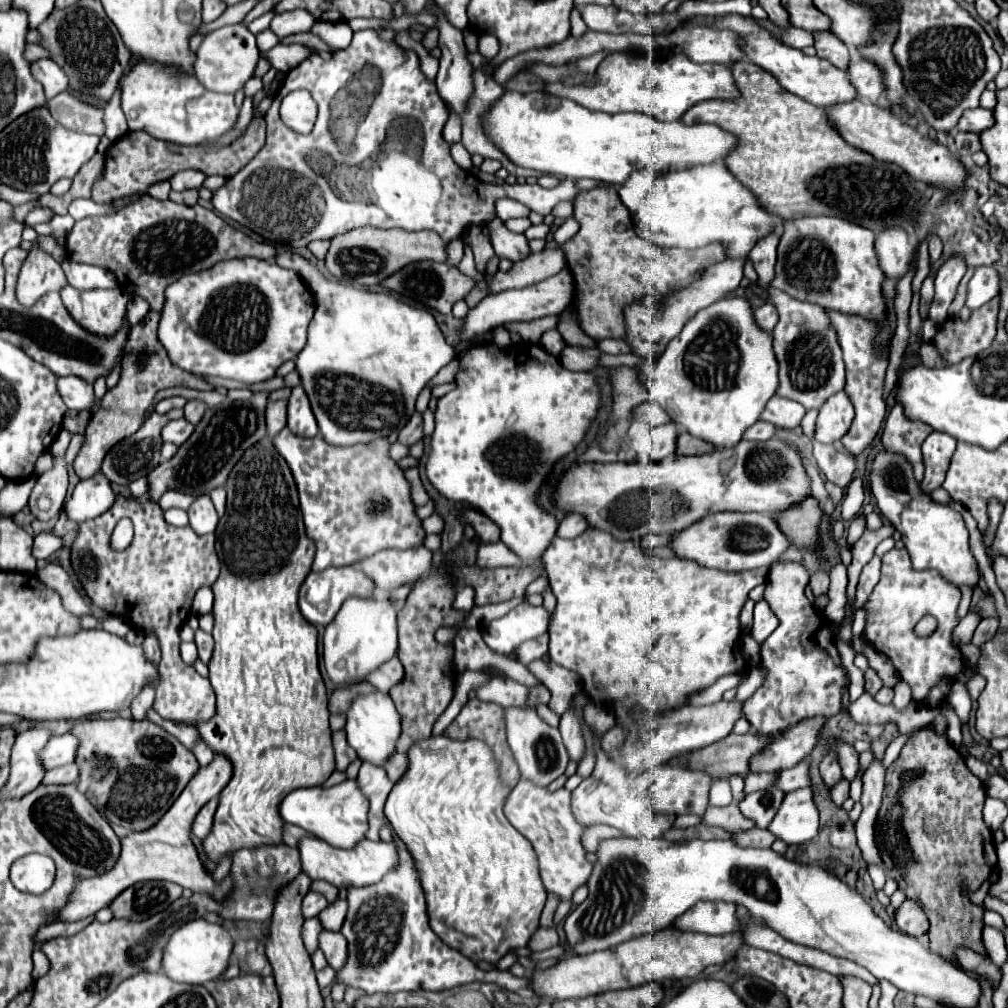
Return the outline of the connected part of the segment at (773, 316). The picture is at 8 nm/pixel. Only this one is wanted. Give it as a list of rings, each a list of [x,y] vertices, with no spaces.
[[[763,304],[763,306],[759,306],[759,308],[755,310],[753,316],[755,316],[755,322],[757,322],[757,326],[759,326],[761,330],[771,332],[773,326],[777,324],[777,310],[775,310],[771,304]]]

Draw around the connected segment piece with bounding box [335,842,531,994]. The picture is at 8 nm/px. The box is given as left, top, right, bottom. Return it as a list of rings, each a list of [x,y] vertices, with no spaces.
[[[399,842],[399,868],[389,872],[383,880],[365,888],[349,888],[349,912],[341,934],[347,938],[349,956],[345,966],[335,974],[335,984],[347,988],[361,988],[367,994],[401,992],[401,990],[449,990],[475,980],[495,982],[503,990],[531,988],[529,978],[517,978],[509,970],[479,970],[469,958],[449,948],[429,926],[425,892],[421,888],[419,870],[413,856]]]

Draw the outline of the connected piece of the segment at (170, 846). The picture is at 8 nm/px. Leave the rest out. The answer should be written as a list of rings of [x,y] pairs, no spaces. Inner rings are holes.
[[[215,756],[207,768],[199,768],[199,772],[193,776],[193,780],[183,790],[181,798],[167,810],[167,814],[155,826],[151,826],[149,830],[143,830],[143,832],[127,834],[121,840],[121,856],[111,870],[107,870],[105,874],[95,876],[95,878],[83,878],[75,884],[73,892],[69,894],[67,904],[53,914],[53,920],[73,922],[73,920],[87,918],[87,916],[95,914],[97,910],[109,906],[131,884],[145,882],[145,880],[175,882],[183,888],[189,888],[191,892],[207,892],[213,898],[223,900],[225,894],[231,890],[231,878],[227,876],[221,884],[215,884],[211,880],[211,876],[203,870],[197,850],[189,836],[191,836],[191,824],[193,824],[195,814],[211,798],[215,798],[227,786],[229,780],[231,780],[231,764],[223,756]]]

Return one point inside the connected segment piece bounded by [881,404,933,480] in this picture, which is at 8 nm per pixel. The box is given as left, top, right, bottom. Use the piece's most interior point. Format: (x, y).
(900, 435)

